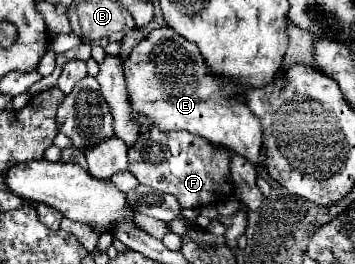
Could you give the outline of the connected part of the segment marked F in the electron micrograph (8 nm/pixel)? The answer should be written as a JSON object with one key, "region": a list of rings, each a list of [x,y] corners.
{"region":[[[148,128],[140,132],[138,142],[128,150],[128,170],[140,184],[152,186],[158,192],[172,194],[182,208],[198,208],[202,204],[218,204],[234,194],[228,172],[228,150],[214,150],[202,136],[180,132],[162,132]]]}

